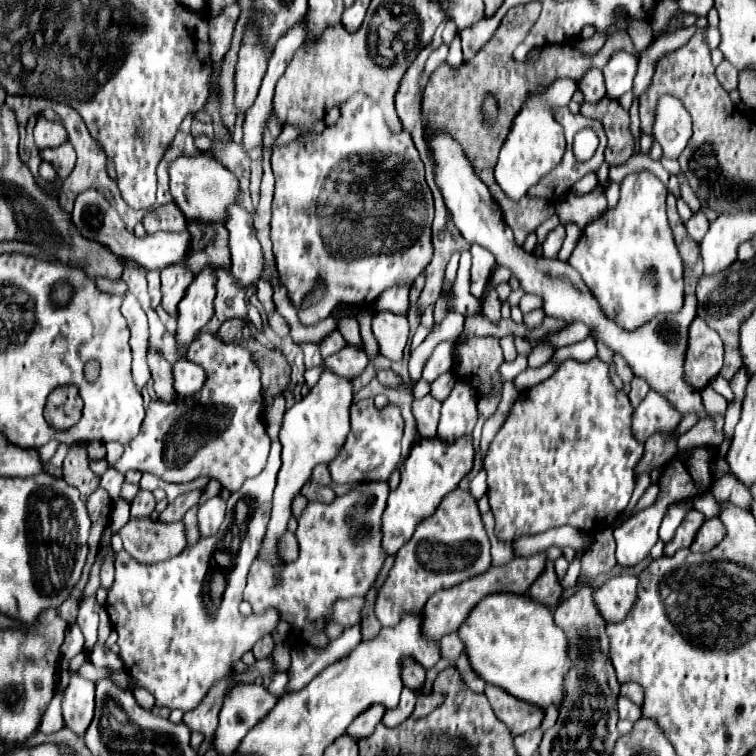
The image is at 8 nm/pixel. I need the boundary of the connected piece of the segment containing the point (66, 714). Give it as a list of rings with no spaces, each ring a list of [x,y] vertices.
[[[74,675],[62,695],[62,717],[68,729],[84,737],[94,717],[94,683]]]

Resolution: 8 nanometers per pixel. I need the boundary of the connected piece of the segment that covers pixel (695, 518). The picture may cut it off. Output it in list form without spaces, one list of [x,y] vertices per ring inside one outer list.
[[[690,509],[690,511],[686,513],[686,517],[682,519],[680,527],[676,529],[674,539],[672,539],[670,543],[666,543],[666,547],[664,547],[664,555],[666,555],[666,557],[672,557],[678,549],[690,547],[702,523],[704,523],[704,515],[702,515],[700,511],[696,511],[696,509]]]

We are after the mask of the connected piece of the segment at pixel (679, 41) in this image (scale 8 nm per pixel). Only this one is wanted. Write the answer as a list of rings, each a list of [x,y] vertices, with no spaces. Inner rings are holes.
[[[694,25],[690,27],[684,27],[684,29],[678,29],[674,33],[668,33],[668,35],[662,35],[658,37],[644,53],[640,53],[640,61],[638,61],[638,73],[636,73],[636,79],[634,79],[634,87],[632,87],[632,95],[634,99],[640,99],[642,93],[646,91],[646,87],[650,85],[650,79],[654,75],[654,69],[656,69],[656,63],[670,51],[682,47],[688,43],[688,39],[694,35],[696,27]]]

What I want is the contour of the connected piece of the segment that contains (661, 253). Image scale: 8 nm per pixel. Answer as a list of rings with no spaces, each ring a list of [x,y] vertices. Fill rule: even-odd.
[[[650,171],[624,177],[620,203],[592,221],[568,263],[580,273],[606,315],[626,331],[636,331],[656,315],[680,311],[684,303],[684,263],[666,217],[666,187]]]

